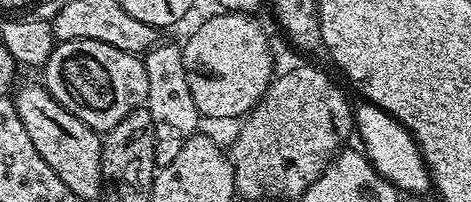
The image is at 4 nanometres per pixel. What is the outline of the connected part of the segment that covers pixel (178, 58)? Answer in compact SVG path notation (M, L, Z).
M158 42L144 52L145 70L149 72L149 97L147 106L151 121L155 121L155 161L157 167L171 165L192 135L198 134L199 116L195 97L191 97L191 85L187 85L187 73L183 65L183 50L173 43Z

